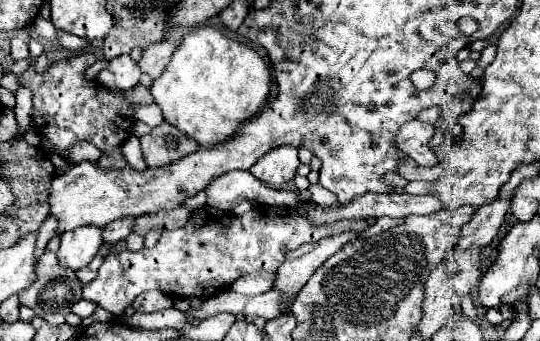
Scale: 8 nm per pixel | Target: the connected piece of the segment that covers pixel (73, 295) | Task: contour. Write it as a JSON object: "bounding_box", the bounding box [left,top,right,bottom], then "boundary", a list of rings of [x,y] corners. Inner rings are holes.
{"bounding_box":[19,252,81,324],"boundary":[[[45,252],[41,258],[39,258],[39,264],[35,268],[35,282],[25,288],[23,292],[19,292],[19,304],[21,306],[29,306],[35,310],[37,316],[41,316],[43,320],[47,320],[49,324],[63,324],[65,322],[65,316],[69,314],[71,306],[81,300],[81,282],[77,280],[75,272],[73,270],[63,270],[59,264],[57,264],[57,258],[53,252]]]}

